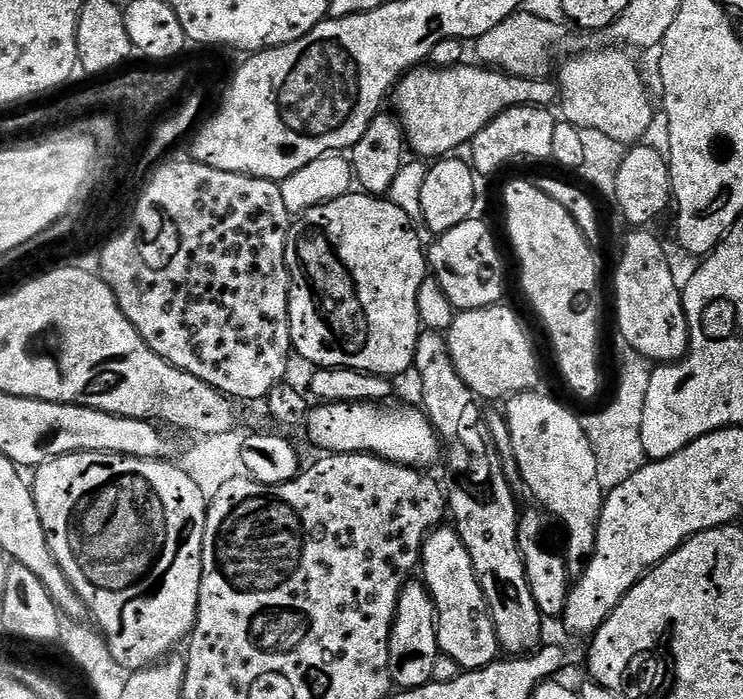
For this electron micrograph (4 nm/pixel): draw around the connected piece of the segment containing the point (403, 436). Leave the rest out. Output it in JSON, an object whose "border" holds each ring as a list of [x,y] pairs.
{"border":[[[373,402],[370,404],[322,404],[317,403],[315,405],[316,409],[308,416],[308,436],[317,444],[318,447],[324,448],[325,453],[328,454],[339,454],[342,452],[363,452],[365,454],[371,454],[374,456],[379,456],[381,460],[389,460],[395,464],[404,464],[408,468],[418,468],[421,470],[431,469],[431,464],[435,462],[436,459],[441,459],[442,456],[442,441],[439,436],[436,435],[436,429],[432,427],[428,417],[424,415],[423,411],[419,407],[416,408],[384,408],[388,406],[381,406],[379,403]]]}

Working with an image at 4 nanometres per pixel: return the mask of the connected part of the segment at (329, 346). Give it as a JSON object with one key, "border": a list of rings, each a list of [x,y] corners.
{"border":[[[356,190],[346,196],[339,196],[325,204],[307,208],[293,219],[288,229],[288,245],[286,246],[285,262],[288,263],[288,274],[292,277],[292,293],[290,294],[290,334],[295,355],[309,360],[316,368],[353,368],[359,372],[369,372],[375,376],[397,378],[404,371],[411,369],[416,363],[416,347],[422,331],[418,318],[418,286],[429,275],[428,258],[425,245],[420,245],[420,236],[416,233],[417,225],[391,199],[370,196]]]}

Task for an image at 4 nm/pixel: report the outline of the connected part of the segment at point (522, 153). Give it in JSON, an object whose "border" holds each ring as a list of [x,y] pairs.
{"border":[[[525,106],[511,108],[490,123],[472,139],[470,163],[481,177],[492,176],[499,168],[512,164],[515,160],[552,160],[554,150],[554,126],[557,117],[552,117],[547,107]]]}

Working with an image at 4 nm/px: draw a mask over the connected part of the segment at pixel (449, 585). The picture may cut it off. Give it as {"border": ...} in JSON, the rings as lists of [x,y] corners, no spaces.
{"border":[[[455,527],[433,528],[424,537],[420,564],[422,572],[424,568],[423,583],[436,604],[436,637],[441,653],[454,658],[462,670],[482,668],[496,662],[501,646],[496,640],[492,615],[488,613],[488,603],[476,577],[474,562],[470,562],[470,554]]]}

